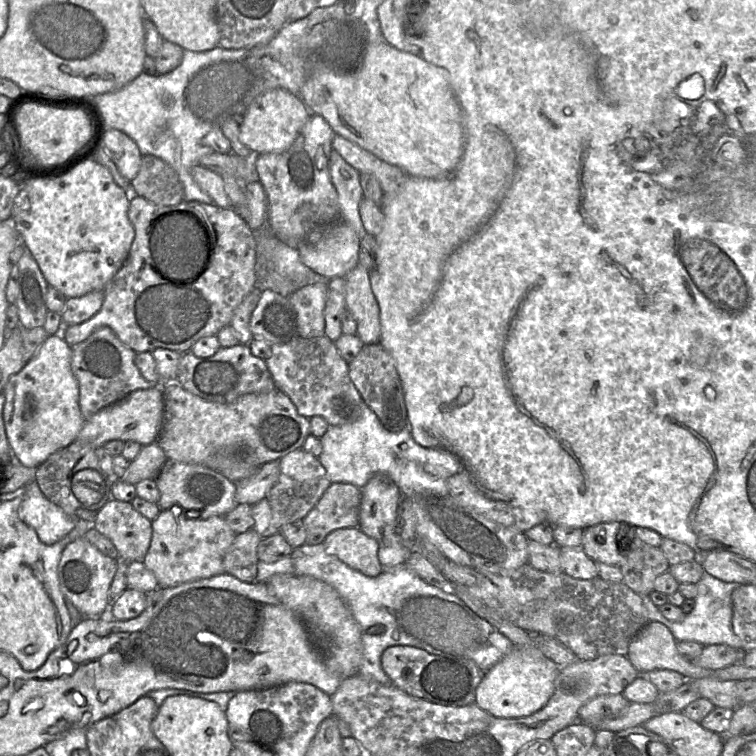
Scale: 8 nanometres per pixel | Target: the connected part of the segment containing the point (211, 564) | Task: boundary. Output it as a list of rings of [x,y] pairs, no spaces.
[[[183,509],[161,510],[152,520],[152,530],[150,547],[143,562],[156,576],[159,587],[174,587],[225,573],[224,556],[238,535],[224,517],[191,519]]]

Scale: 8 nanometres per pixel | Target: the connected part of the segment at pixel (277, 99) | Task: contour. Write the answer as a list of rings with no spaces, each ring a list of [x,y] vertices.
[[[281,88],[267,91],[242,116],[239,140],[256,155],[283,152],[293,144],[311,114],[298,95]]]

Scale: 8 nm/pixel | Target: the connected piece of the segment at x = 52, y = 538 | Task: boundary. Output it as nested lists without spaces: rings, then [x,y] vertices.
[[[35,480],[23,488],[23,500],[18,515],[36,531],[40,541],[46,545],[63,539],[75,528],[77,520],[83,520],[68,516],[47,499]]]

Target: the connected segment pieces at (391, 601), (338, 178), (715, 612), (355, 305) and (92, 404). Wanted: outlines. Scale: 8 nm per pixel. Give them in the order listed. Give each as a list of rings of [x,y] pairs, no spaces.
[[[321,543],[294,548],[290,555],[277,562],[259,560],[257,569],[256,581],[259,583],[266,583],[275,574],[293,574],[312,576],[334,587],[361,629],[363,660],[360,674],[385,686],[392,683],[382,668],[381,656],[391,646],[412,646],[431,654],[465,657],[485,673],[515,647],[454,591],[425,582],[406,565],[384,569],[379,576],[368,577],[327,553]]]
[[[332,150],[329,156],[329,171],[338,195],[340,218],[352,227],[361,240],[367,232],[359,213],[359,205],[364,198],[360,173],[335,150]]]
[[[705,572],[696,583],[697,595],[695,606],[681,621],[667,620],[653,603],[649,603],[650,621],[659,622],[671,631],[676,641],[694,641],[706,645],[726,644],[737,650],[742,650],[742,641],[732,628],[732,592],[739,586],[737,582],[725,582]]]
[[[358,264],[345,281],[346,309],[357,324],[356,335],[363,344],[379,343],[380,310],[371,288],[369,271]]]
[[[108,326],[99,327],[86,340],[72,346],[71,368],[79,385],[80,410],[85,419],[136,390],[161,386],[161,382],[153,383],[142,376],[134,362],[136,354]]]

